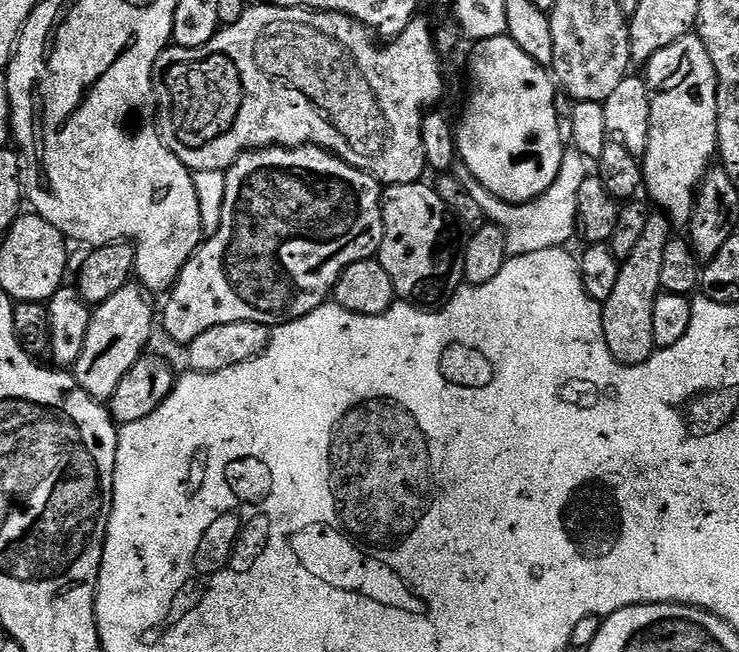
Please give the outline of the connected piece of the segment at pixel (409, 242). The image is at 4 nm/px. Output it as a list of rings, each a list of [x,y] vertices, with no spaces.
[[[425,184],[394,185],[383,193],[384,237],[378,259],[386,274],[390,274],[401,301],[436,306],[445,299],[444,291],[448,288],[448,276],[440,272],[448,264],[448,244],[444,241],[446,209],[435,187],[427,188]]]

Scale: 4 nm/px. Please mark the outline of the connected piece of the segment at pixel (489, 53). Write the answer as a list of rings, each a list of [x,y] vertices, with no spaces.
[[[506,34],[479,41],[473,48],[476,49],[472,52],[472,93],[460,125],[457,123],[454,128],[459,163],[468,167],[471,179],[498,199],[508,204],[528,204],[550,190],[564,161],[566,145],[560,137],[560,116],[556,113],[557,85],[536,59],[527,56]]]

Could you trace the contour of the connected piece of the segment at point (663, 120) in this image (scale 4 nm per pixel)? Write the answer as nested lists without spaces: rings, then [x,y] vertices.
[[[685,34],[669,45],[657,47],[648,60],[648,105],[650,106],[650,138],[642,157],[643,191],[657,204],[656,208],[672,226],[688,226],[694,219],[696,187],[709,175],[708,167],[717,159],[720,135],[718,134],[718,86],[716,67],[708,47],[696,34]]]

